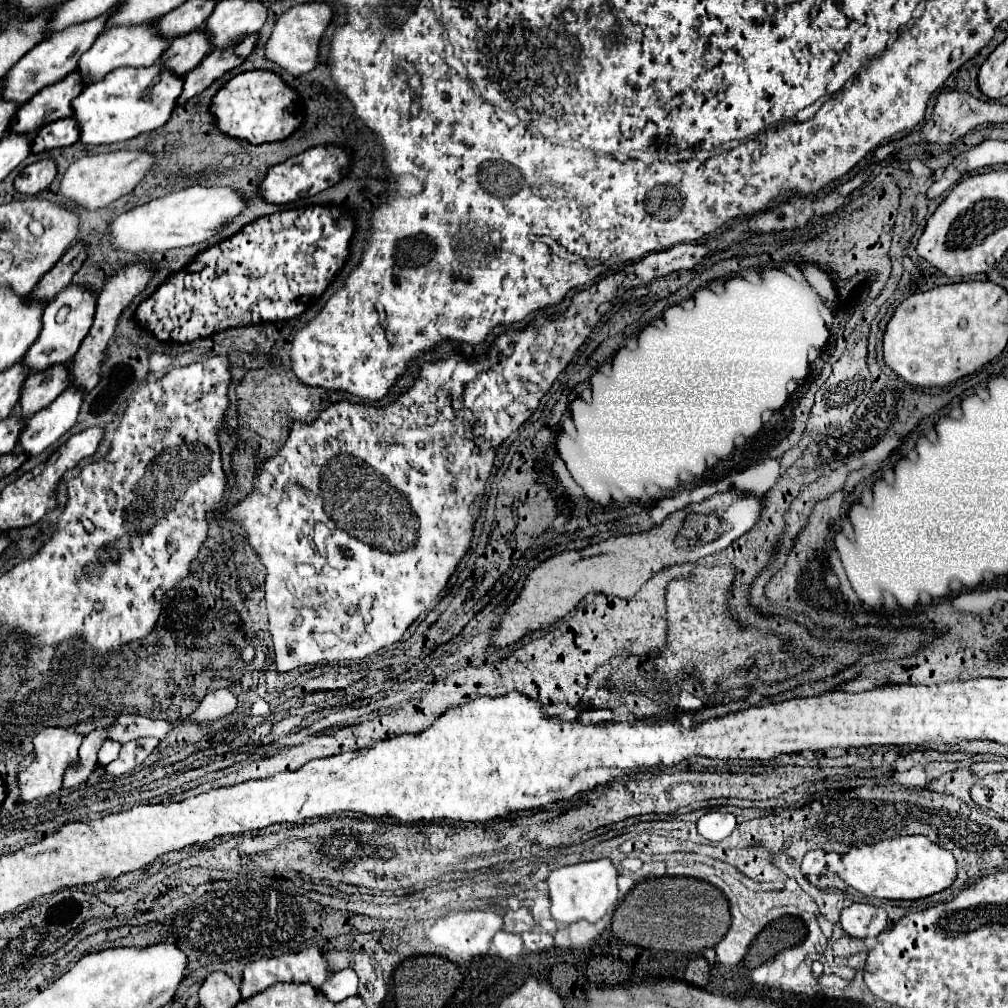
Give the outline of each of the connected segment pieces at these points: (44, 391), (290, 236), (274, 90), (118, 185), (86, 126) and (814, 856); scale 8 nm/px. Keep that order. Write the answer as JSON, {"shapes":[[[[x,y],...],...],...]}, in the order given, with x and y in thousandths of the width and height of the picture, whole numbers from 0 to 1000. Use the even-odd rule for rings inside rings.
{"shapes":[[[[56,362],[44,370],[32,370],[26,374],[20,388],[20,410],[18,414],[32,414],[40,406],[48,404],[56,392],[65,388],[69,382],[67,364]]],[[[308,203],[258,215],[242,223],[234,233],[198,249],[190,261],[177,271],[171,271],[167,279],[163,279],[163,283],[159,283],[135,307],[135,322],[139,322],[145,330],[151,330],[157,338],[188,340],[230,324],[292,316],[321,291],[325,281],[339,267],[345,257],[349,231],[351,221],[337,205]]],[[[244,70],[230,76],[218,86],[218,90],[210,96],[208,102],[208,114],[212,116],[214,126],[222,134],[252,144],[284,138],[300,120],[296,114],[292,114],[292,110],[294,110],[292,88],[288,88],[270,70]]],[[[115,150],[115,152],[99,152],[99,154],[81,156],[73,160],[63,172],[62,182],[60,182],[60,191],[63,197],[71,201],[87,209],[95,209],[119,197],[121,193],[129,191],[147,172],[151,162],[153,162],[153,156],[141,150]]],[[[149,64],[149,66],[119,66],[101,80],[87,84],[73,100],[73,120],[79,128],[81,144],[103,144],[131,138],[139,132],[161,126],[175,104],[177,94],[181,92],[181,76],[171,70]]],[[[810,842],[810,844],[802,844],[798,848],[798,854],[796,854],[796,866],[798,868],[810,868],[810,870],[813,870],[817,862],[819,862],[817,844]]]]}

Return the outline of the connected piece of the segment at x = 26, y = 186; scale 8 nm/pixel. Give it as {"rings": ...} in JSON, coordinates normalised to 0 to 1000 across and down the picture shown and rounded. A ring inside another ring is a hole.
{"rings":[[[38,160],[28,164],[14,180],[14,188],[20,193],[38,193],[42,191],[56,176],[54,160]]]}

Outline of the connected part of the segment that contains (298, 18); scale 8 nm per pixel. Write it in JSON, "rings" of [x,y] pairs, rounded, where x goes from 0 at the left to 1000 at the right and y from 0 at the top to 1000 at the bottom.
{"rings":[[[300,3],[282,11],[268,33],[268,39],[262,45],[262,57],[290,74],[300,74],[312,68],[315,57],[315,41],[329,19],[329,9],[321,3]]]}

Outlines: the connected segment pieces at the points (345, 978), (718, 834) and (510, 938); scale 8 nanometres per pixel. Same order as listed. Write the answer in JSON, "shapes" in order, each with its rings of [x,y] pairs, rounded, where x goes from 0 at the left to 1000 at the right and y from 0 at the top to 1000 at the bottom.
{"shapes":[[[[339,961],[335,965],[329,965],[321,973],[317,983],[323,987],[325,993],[339,993],[355,985],[355,969],[349,961]]],[[[702,805],[692,814],[692,826],[700,830],[702,834],[716,834],[720,832],[728,822],[732,814],[722,805]]],[[[494,924],[490,928],[490,939],[492,939],[492,945],[500,951],[504,949],[512,949],[518,945],[518,932],[516,928],[508,928],[508,926],[502,926],[502,924]]]]}

